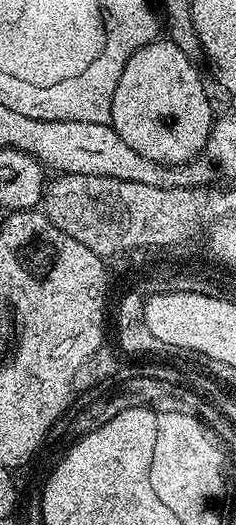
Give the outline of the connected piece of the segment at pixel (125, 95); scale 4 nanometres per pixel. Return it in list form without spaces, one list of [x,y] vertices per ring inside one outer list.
[[[168,40],[149,42],[124,64],[112,96],[110,125],[128,148],[136,148],[140,156],[165,166],[181,166],[205,150],[216,113],[194,66],[197,66],[195,59],[184,56]]]

